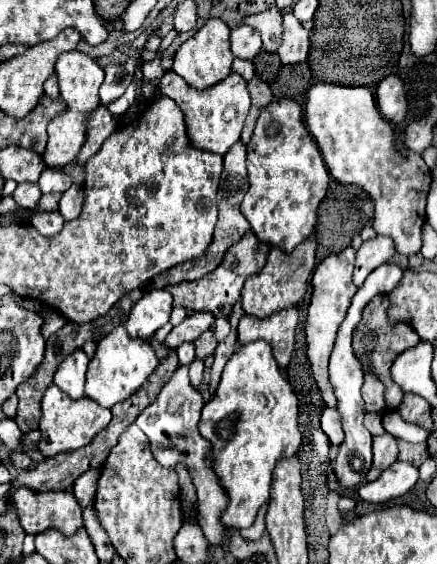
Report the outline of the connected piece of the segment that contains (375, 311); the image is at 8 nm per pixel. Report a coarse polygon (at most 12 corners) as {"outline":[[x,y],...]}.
{"outline":[[387,295],[373,297],[353,333],[363,371],[385,385],[385,409],[403,399],[389,367],[421,339],[387,321]]}

